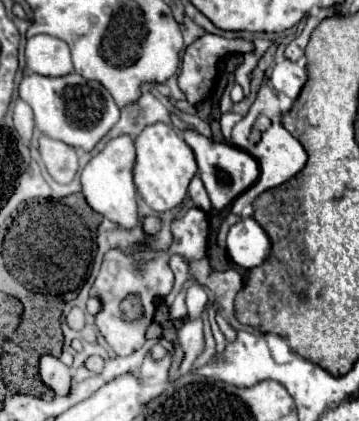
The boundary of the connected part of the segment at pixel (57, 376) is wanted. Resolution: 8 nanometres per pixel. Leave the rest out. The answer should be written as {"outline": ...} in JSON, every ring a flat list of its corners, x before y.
{"outline":[[41,356,39,362,39,374,41,380,53,388,55,394,67,394,71,388,71,368,65,366,59,358,55,356]]}

